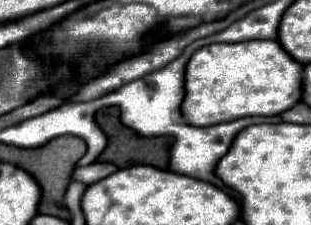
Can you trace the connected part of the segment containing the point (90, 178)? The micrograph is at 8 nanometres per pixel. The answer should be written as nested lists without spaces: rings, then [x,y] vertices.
[[[92,163],[88,167],[76,167],[72,179],[82,181],[86,185],[92,185],[92,183],[116,173],[116,171],[118,171],[118,167],[114,163]]]

